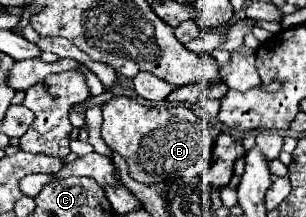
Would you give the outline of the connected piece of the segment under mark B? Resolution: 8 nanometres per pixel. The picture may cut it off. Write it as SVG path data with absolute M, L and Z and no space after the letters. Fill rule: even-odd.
M115 96L103 104L101 138L119 152L127 164L129 174L137 182L153 184L173 178L201 176L209 168L215 136L211 128L185 104L177 106L145 106L129 96Z

